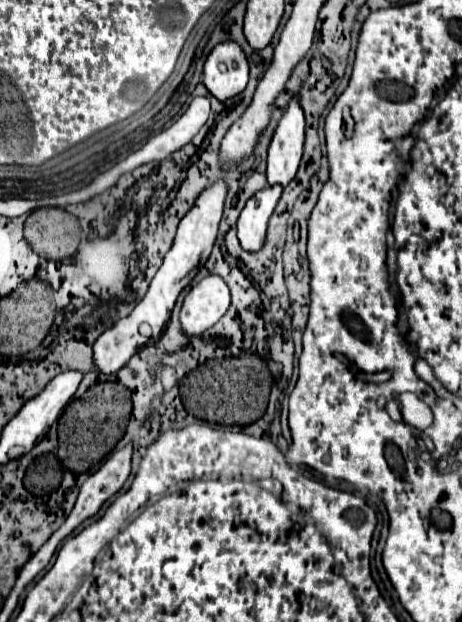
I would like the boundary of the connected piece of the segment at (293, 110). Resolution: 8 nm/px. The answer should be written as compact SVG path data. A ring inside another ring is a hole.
M295 94L287 108L283 110L281 120L275 126L269 150L267 150L267 180L269 184L289 184L297 174L301 154L303 154L303 132L305 116Z

